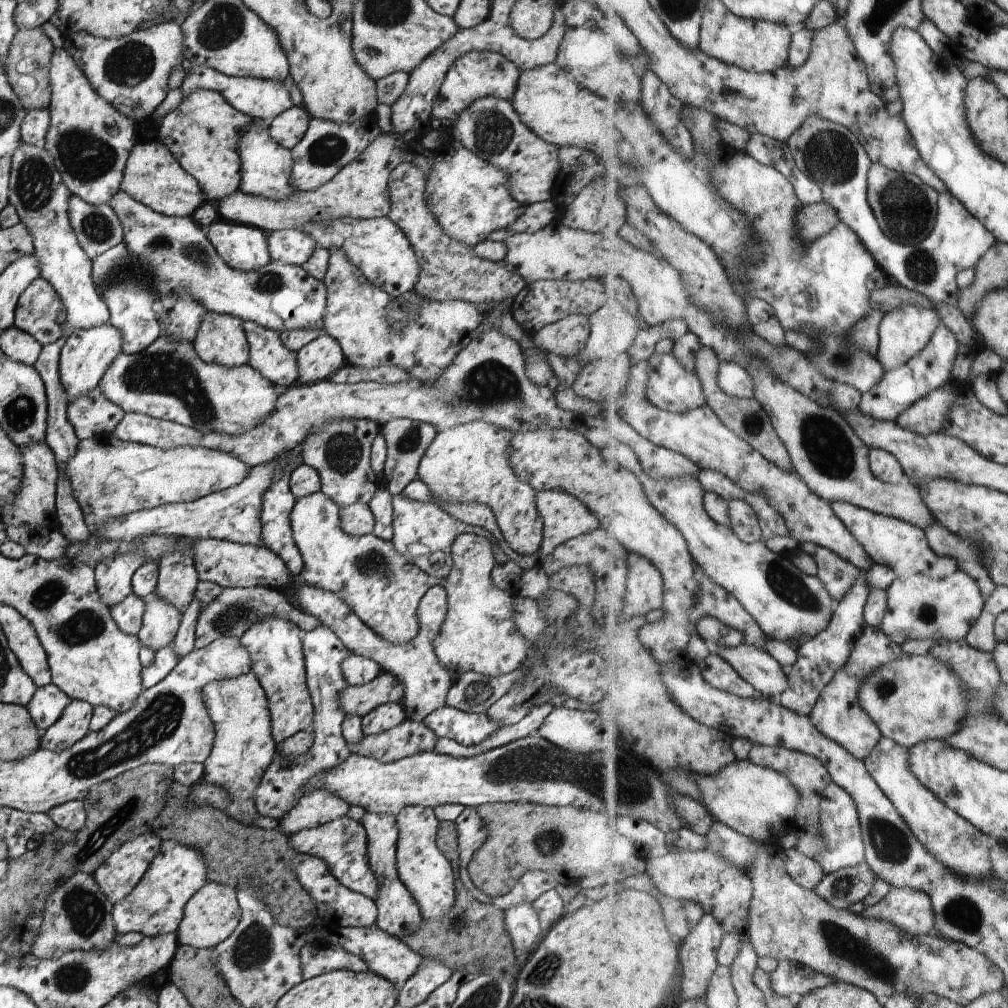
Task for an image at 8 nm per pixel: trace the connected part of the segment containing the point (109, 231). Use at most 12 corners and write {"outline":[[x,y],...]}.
{"outline":[[72,195],[69,219],[94,260],[124,240],[108,203]]}

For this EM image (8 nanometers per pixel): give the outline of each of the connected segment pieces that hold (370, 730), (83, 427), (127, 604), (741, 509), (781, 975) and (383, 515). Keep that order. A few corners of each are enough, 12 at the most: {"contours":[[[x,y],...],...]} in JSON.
{"contours":[[[384,703],[362,718],[364,735],[394,728],[406,719],[402,703]],[[100,384],[67,404],[79,440],[110,434],[124,411]],[[132,593],[109,608],[124,634],[137,636],[145,600]],[[731,501],[732,526],[747,543],[764,541],[759,512]],[[796,960],[771,972],[778,994],[803,997],[840,981]],[[380,485],[367,502],[373,533],[393,537],[392,497]]]}

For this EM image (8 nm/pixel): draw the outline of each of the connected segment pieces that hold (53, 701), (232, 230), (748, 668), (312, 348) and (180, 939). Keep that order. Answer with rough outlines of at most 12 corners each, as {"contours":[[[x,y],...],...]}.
{"contours":[[[50,682],[36,689],[26,708],[43,733],[72,698]],[[213,222],[206,234],[241,271],[271,261],[261,228]],[[744,644],[720,652],[764,695],[791,687],[770,651]],[[322,333],[297,351],[298,383],[326,381],[345,363]],[[209,881],[186,903],[179,945],[212,949],[240,922],[236,891]]]}

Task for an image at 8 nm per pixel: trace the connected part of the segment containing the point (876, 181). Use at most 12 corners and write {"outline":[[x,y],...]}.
{"outline":[[875,163],[869,197],[884,232],[906,244],[937,227],[941,193]]}

